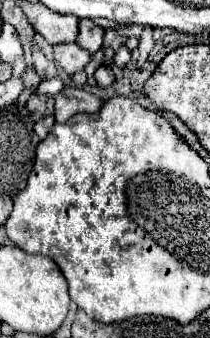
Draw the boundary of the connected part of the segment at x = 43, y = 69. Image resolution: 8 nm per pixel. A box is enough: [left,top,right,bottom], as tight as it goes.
[32,46,58,78]

